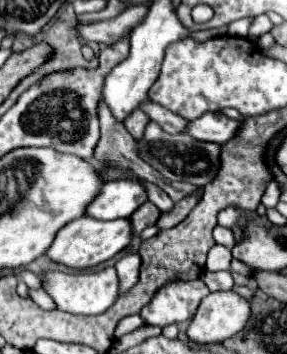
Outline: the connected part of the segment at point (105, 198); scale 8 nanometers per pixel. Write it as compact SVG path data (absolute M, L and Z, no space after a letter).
M114 179L104 183L100 195L88 205L86 213L94 219L130 217L148 201L146 189L136 179Z

